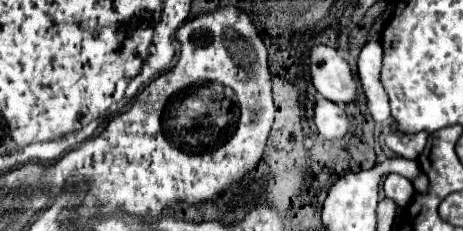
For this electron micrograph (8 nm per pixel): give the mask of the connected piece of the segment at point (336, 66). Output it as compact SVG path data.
M314 46L310 52L310 72L312 84L324 98L336 104L350 104L356 100L358 86L354 74L336 48Z

